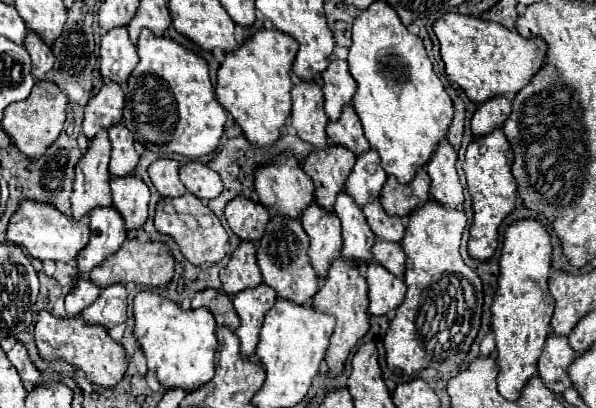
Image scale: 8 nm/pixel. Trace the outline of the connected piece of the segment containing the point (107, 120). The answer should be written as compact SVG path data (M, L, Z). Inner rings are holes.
M113 81L103 83L99 93L91 97L85 107L83 131L87 139L93 139L101 129L107 129L109 125L121 121L123 101L125 97L123 97L121 83L113 83Z

